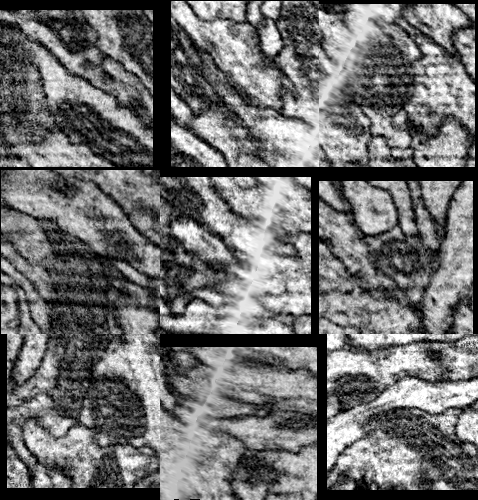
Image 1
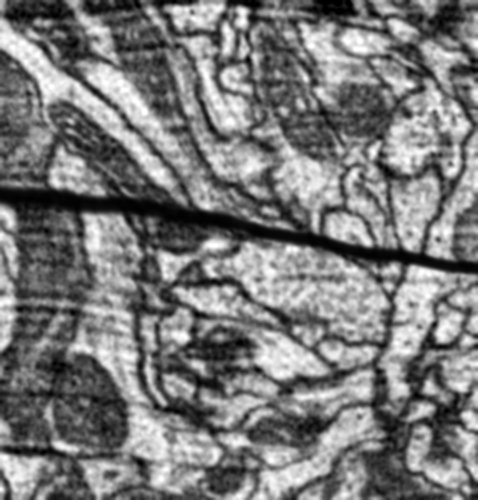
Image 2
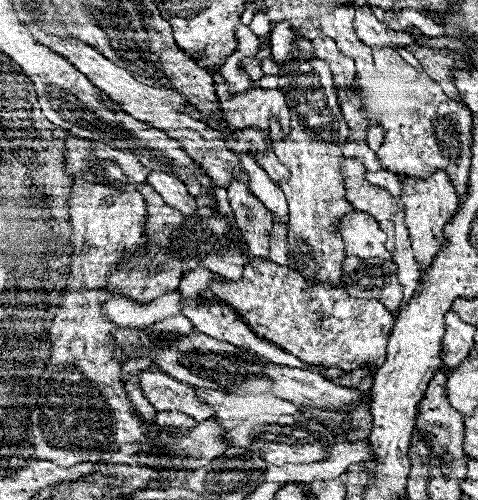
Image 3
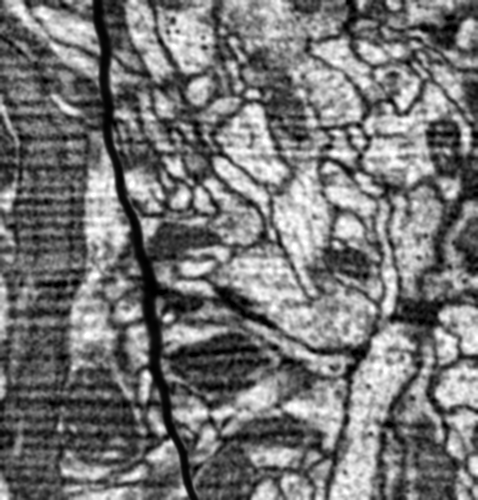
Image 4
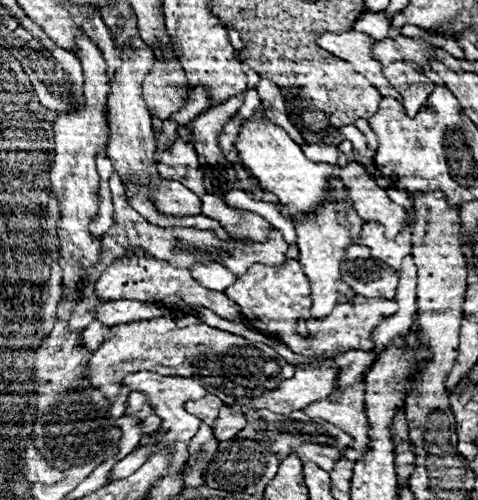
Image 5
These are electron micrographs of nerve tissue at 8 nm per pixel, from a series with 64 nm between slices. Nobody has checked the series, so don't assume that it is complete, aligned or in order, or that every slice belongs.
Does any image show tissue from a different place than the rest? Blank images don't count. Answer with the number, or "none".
none

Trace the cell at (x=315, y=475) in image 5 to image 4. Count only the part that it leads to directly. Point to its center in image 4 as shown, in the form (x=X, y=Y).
(x=299, y=492)

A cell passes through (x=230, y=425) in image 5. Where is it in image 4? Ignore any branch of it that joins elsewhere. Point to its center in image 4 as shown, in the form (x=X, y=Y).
(x=209, y=443)

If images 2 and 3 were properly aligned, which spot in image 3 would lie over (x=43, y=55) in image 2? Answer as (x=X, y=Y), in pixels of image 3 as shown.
(x=37, y=45)

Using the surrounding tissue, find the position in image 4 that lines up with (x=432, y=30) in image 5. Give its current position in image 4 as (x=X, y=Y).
(x=428, y=34)

